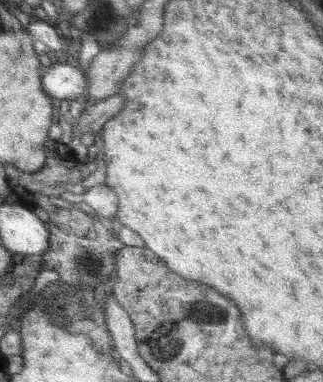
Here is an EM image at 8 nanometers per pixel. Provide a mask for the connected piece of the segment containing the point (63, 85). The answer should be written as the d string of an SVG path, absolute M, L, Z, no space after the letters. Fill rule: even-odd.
M54 63L42 73L42 89L54 101L76 99L88 88L88 77L81 67Z

